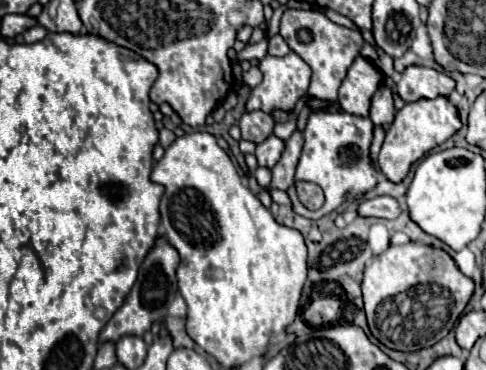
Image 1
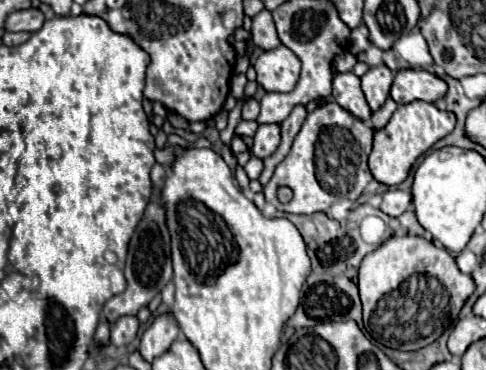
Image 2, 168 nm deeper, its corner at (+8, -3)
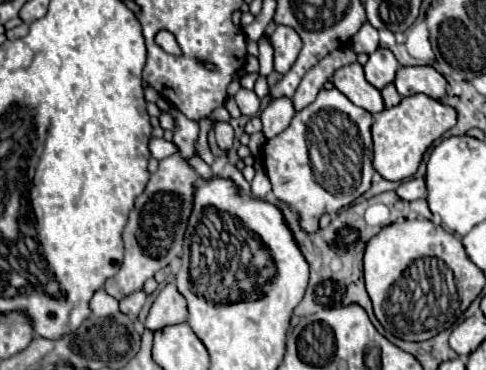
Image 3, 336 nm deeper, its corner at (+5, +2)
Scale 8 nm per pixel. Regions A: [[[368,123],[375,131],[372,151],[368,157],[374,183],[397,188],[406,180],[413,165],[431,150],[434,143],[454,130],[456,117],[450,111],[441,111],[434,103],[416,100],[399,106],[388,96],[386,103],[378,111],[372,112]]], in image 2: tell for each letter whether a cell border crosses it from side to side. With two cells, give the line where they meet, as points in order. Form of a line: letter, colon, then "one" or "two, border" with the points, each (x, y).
A: two, border (398, 105), (386, 124), (375, 132)

